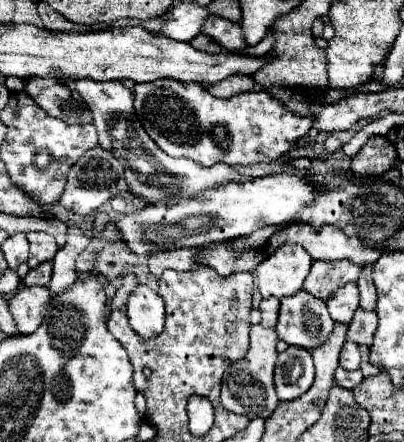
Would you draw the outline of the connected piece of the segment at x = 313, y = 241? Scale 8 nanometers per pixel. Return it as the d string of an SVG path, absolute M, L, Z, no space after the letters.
M289 224L273 232L265 244L265 252L271 254L279 246L299 244L313 260L351 260L361 266L373 264L379 258L379 250L365 248L357 238L347 238L341 230L333 226L323 226L321 230L309 230L309 226Z

